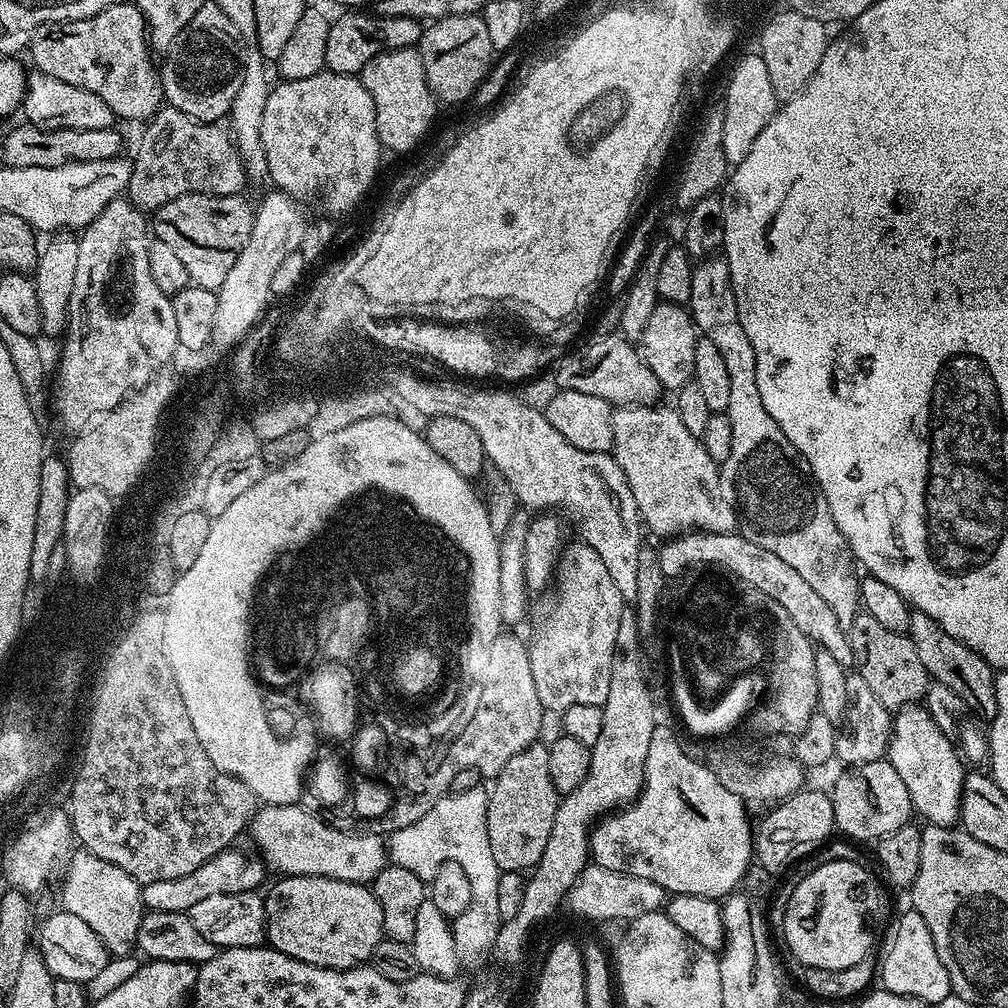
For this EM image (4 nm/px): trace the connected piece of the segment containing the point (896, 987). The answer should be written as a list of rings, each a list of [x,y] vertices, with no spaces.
[[[907,910],[884,932],[884,953],[878,956],[879,983],[894,994],[910,994],[910,998],[922,998],[934,1006],[942,998],[953,995],[950,974],[934,950],[934,938],[930,938],[930,926],[922,922],[922,914]]]

